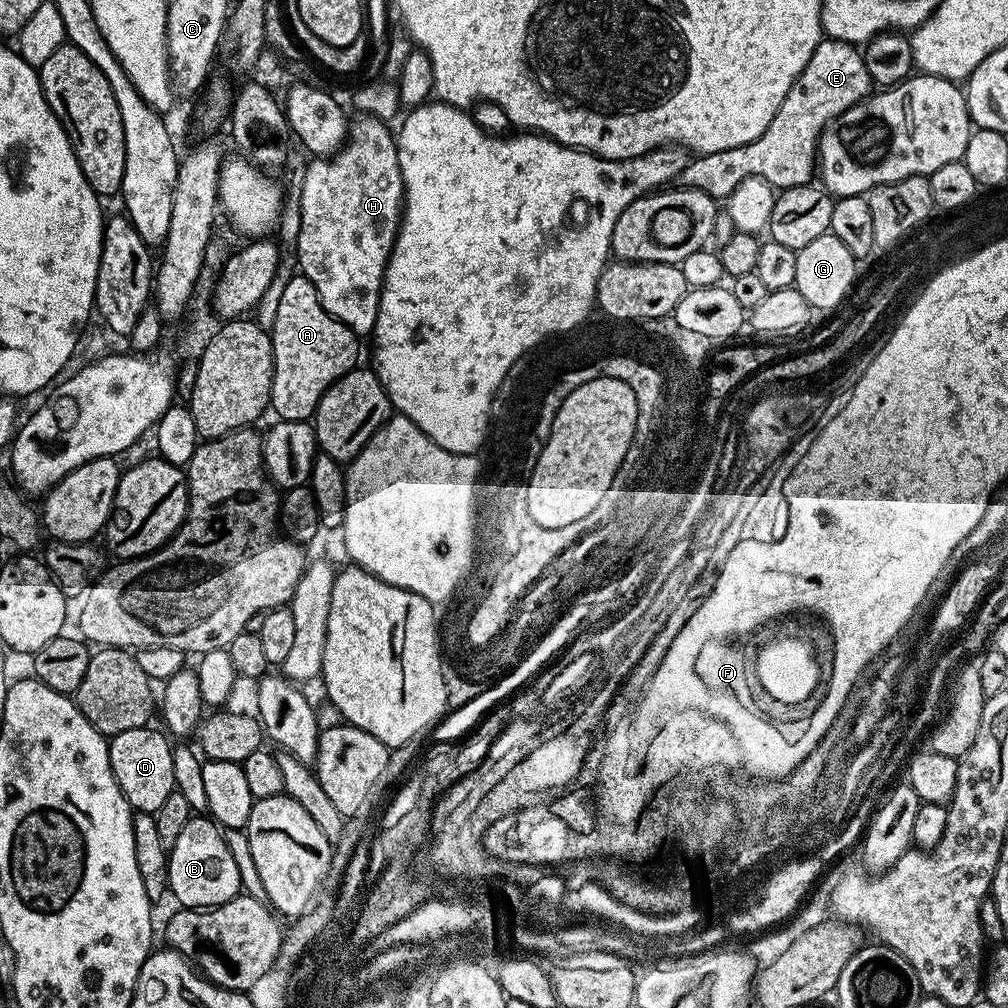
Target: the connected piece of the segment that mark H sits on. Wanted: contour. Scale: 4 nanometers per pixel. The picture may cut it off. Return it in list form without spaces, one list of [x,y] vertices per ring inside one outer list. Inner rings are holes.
[[[357,115],[348,125],[347,139],[327,158],[307,161],[302,185],[301,229],[296,258],[299,271],[318,290],[318,298],[335,320],[343,322],[357,338],[371,333],[376,326],[384,267],[392,253],[400,217],[404,211],[404,179],[398,162],[396,136],[385,121],[370,115]]]

